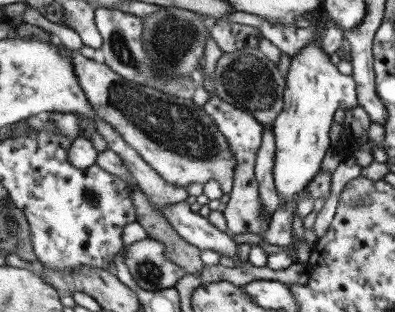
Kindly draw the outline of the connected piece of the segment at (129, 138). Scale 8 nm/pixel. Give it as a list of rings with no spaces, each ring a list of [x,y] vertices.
[[[57,47],[72,61],[73,71],[81,93],[93,109],[93,115],[105,121],[123,141],[139,155],[139,158],[165,183],[175,187],[187,187],[189,183],[205,183],[215,179],[222,193],[229,193],[234,176],[233,155],[227,138],[218,133],[213,119],[197,109],[192,102],[172,98],[143,84],[123,79],[105,64],[66,49]]]

